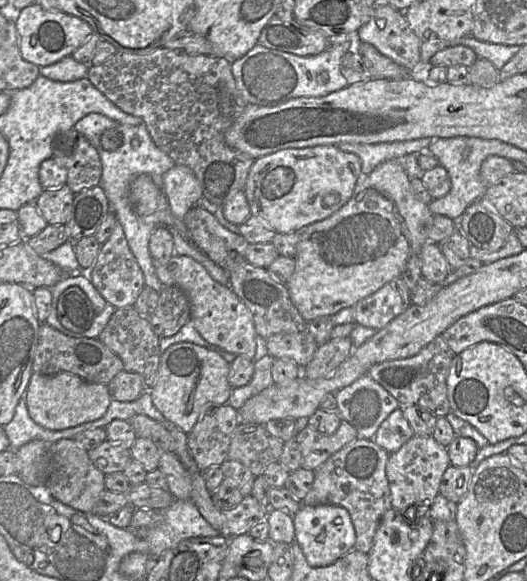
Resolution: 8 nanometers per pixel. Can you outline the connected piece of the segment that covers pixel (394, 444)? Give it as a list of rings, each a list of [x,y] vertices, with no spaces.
[[[401,407],[395,409],[379,426],[373,441],[389,454],[397,451],[414,436]]]

